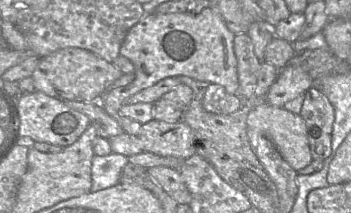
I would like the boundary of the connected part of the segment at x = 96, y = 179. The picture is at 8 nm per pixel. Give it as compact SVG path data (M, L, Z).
M113 153L106 156L95 155L92 158L91 192L100 191L117 185L120 182L122 169L128 162L128 157Z

